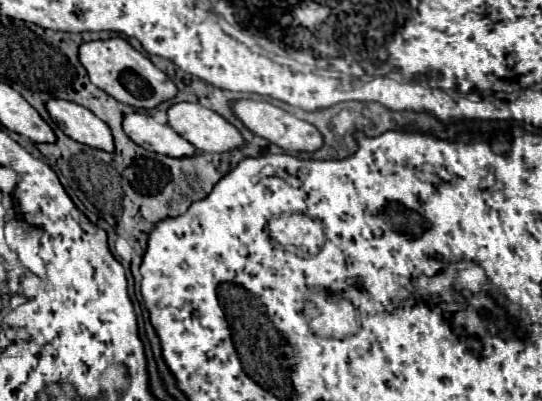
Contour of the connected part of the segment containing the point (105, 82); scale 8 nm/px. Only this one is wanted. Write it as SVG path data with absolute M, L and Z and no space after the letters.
M115 36L107 40L91 40L79 46L79 62L85 66L91 82L111 94L115 100L133 108L153 108L177 94L175 84L125 38Z

